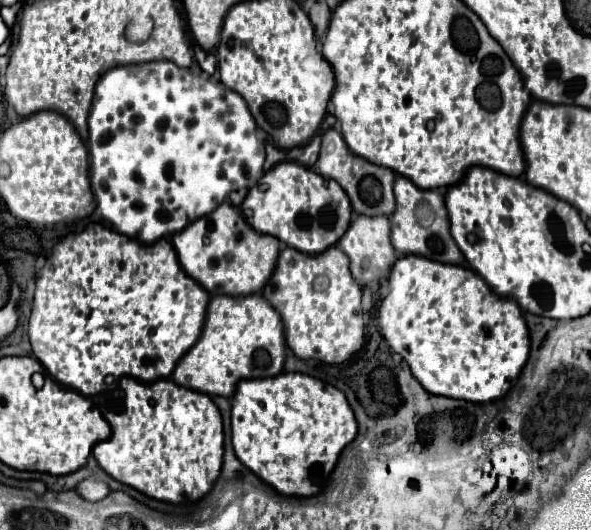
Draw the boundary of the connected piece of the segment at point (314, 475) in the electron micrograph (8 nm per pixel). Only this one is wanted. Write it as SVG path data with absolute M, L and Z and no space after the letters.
M303 373L239 381L231 403L235 455L283 495L309 497L319 493L339 453L357 435L357 423L343 393Z

